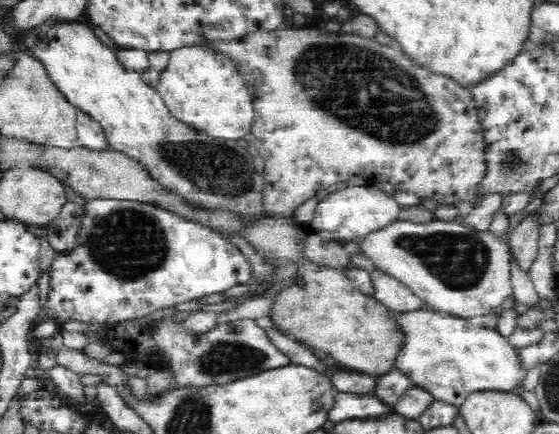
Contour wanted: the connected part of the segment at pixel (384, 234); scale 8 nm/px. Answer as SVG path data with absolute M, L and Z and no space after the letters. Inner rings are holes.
M402 220L393 221L378 231L359 235L351 240L359 245L359 253L371 259L377 270L383 271L408 286L423 303L438 309L445 315L478 321L484 314L492 312L509 297L515 297L513 290L513 262L510 249L510 235L515 221L509 223L508 231L501 236L487 232L477 232L469 225L459 225L452 221L434 220L428 223L412 223Z

